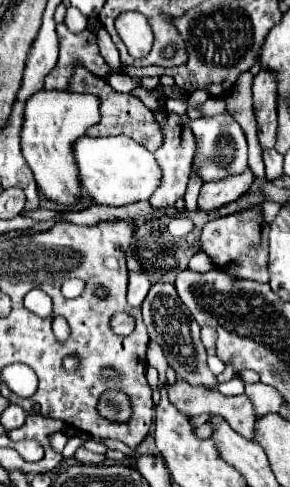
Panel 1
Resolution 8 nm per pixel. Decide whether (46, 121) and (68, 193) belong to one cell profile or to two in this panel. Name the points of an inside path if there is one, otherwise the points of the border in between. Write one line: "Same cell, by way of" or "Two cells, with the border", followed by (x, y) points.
Same cell, by way of (52, 153), (71, 190)

